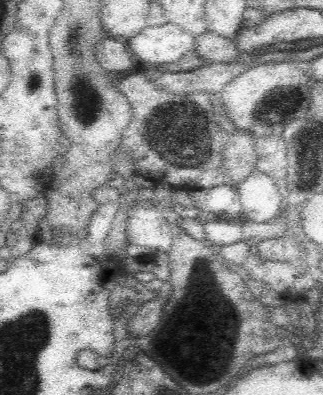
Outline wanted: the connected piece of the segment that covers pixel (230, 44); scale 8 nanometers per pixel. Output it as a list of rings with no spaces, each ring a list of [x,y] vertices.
[[[209,31],[209,33],[203,33],[197,37],[197,41],[194,43],[195,51],[209,59],[207,62],[219,62],[219,63],[231,63],[235,61],[241,50],[235,45],[235,41],[221,37],[221,35],[215,35],[215,33]]]

